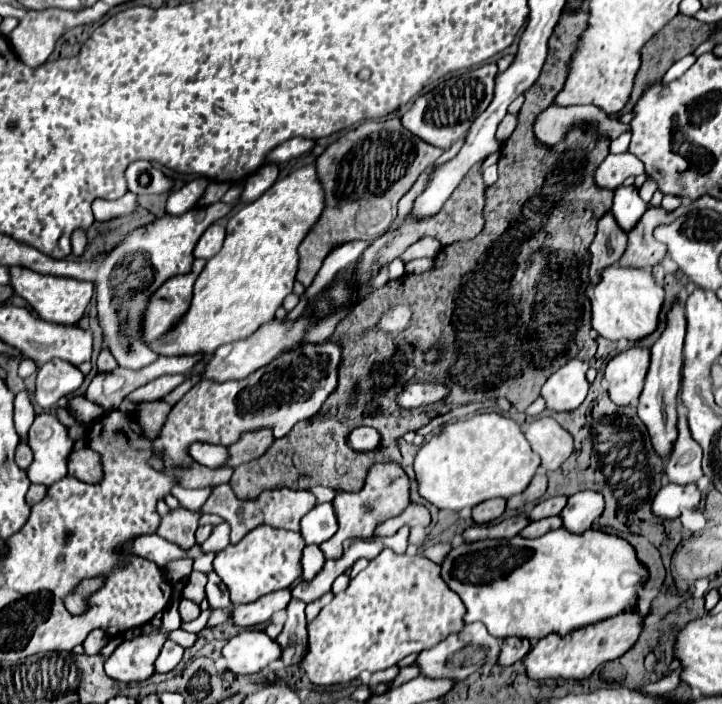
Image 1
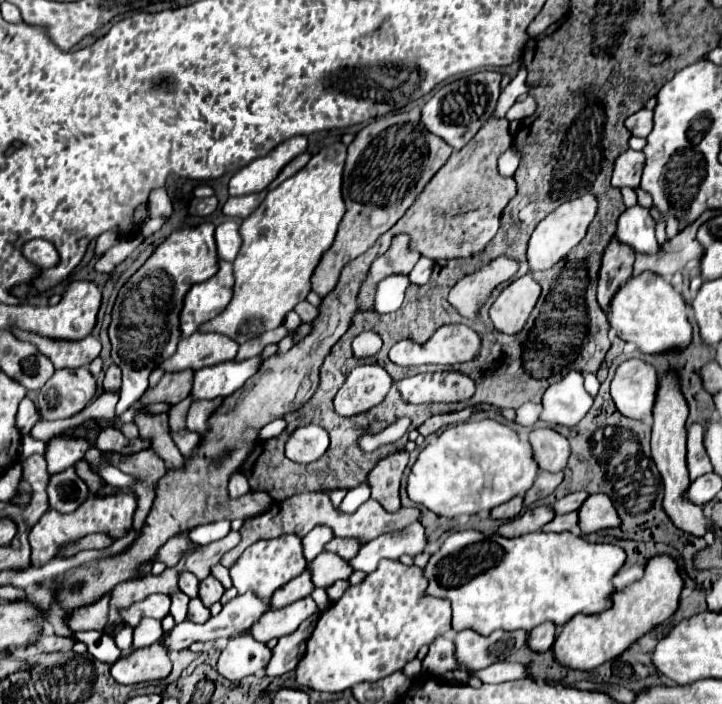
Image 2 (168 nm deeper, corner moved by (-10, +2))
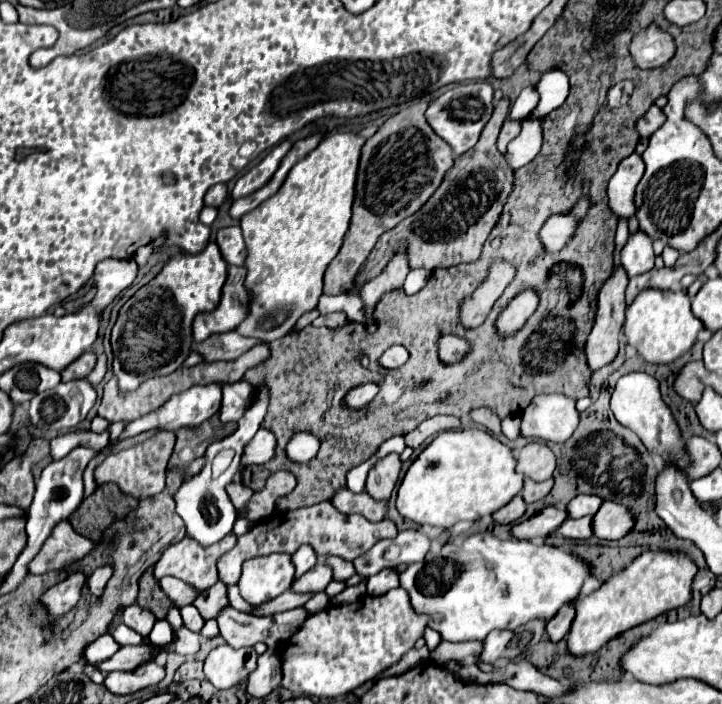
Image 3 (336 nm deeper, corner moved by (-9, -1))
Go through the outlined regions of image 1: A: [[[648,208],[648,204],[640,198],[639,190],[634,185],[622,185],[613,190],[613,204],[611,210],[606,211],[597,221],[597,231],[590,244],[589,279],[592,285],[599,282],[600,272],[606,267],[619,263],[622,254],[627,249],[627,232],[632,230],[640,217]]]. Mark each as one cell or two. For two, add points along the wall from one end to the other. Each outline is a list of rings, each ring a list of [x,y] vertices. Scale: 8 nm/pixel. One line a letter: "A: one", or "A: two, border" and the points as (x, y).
A: two, border (611, 210), (615, 222), (626, 232)

